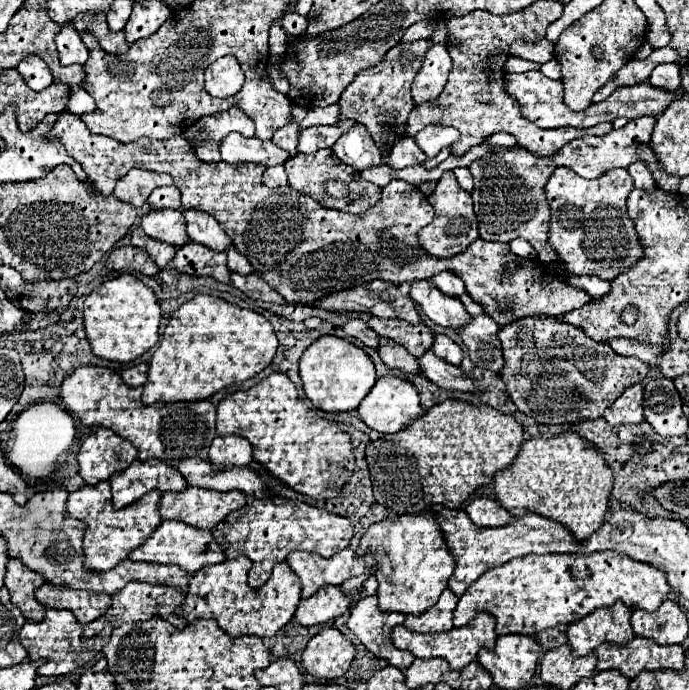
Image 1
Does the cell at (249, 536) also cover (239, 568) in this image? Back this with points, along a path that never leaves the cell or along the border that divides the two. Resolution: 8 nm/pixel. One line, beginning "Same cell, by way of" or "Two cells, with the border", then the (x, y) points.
Two cells, with the border (227, 558), (235, 559), (239, 556), (246, 556), (250, 559), (252, 568), (248, 573), (247, 582), (250, 587), (259, 588)

